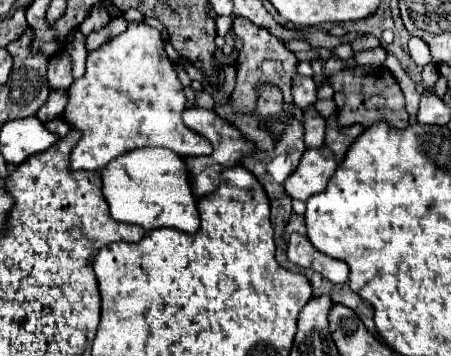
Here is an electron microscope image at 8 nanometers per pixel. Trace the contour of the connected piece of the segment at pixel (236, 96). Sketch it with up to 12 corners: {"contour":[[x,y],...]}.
{"contour":[[236,19],[244,41],[236,57],[238,81],[232,111],[256,109],[256,83],[284,93],[294,105],[290,87],[296,55],[270,31]]}

